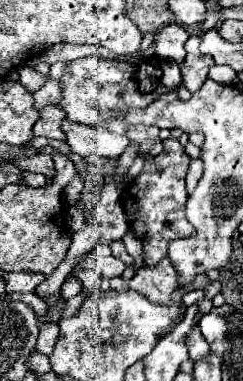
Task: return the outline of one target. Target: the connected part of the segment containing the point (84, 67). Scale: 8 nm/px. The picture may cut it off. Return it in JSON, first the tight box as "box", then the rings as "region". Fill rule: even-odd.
{"box":[61,57,159,127],"region":[[[83,57],[75,59],[69,65],[69,73],[61,77],[63,83],[63,99],[61,107],[67,113],[69,121],[91,125],[91,127],[105,127],[107,121],[113,117],[109,115],[111,109],[125,111],[127,107],[147,107],[151,105],[159,95],[153,93],[141,93],[131,79],[123,79],[119,85],[119,63],[117,59],[105,59],[105,57]]]}

